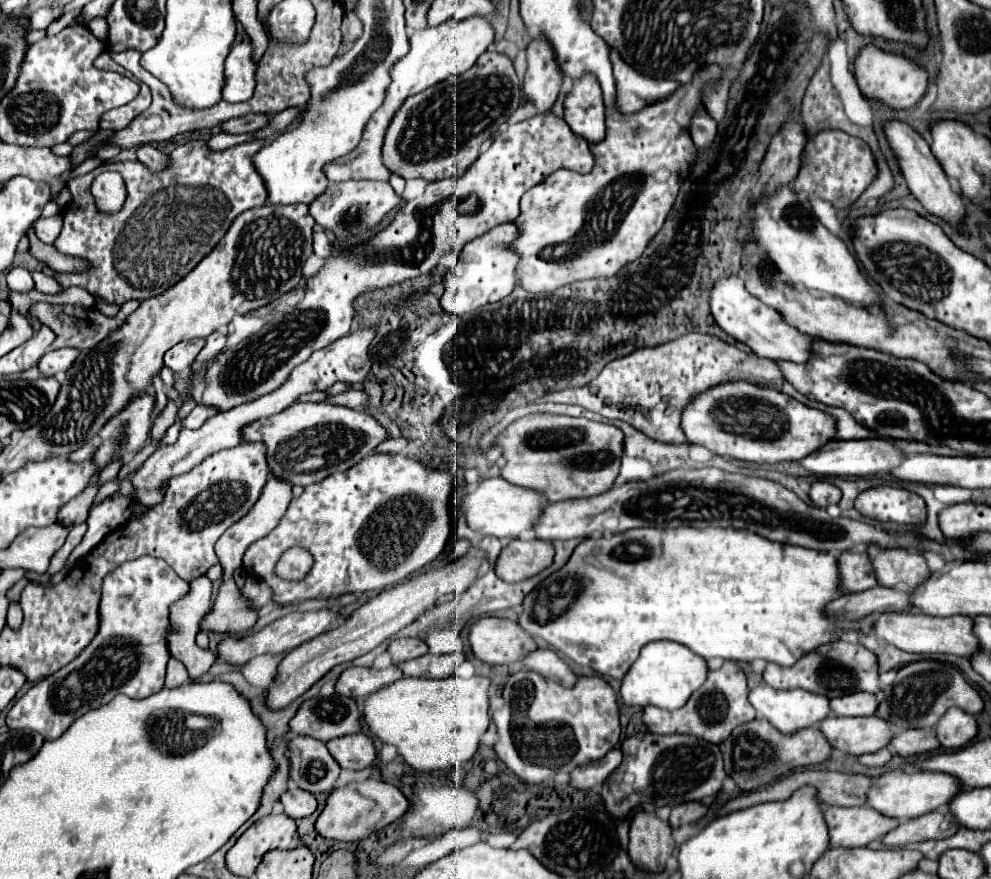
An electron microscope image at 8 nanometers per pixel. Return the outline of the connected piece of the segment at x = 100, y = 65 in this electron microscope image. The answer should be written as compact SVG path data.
M101 53L101 55L95 59L95 67L97 67L97 69L107 69L107 71L117 71L117 73L123 73L123 75L127 75L127 77L133 77L131 73L127 73L127 69L123 69L119 63L115 63L109 53Z

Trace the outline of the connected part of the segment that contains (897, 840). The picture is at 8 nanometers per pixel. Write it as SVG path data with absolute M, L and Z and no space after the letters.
M931 811L921 817L913 817L909 821L899 823L895 829L891 829L887 835L883 835L883 843L887 847L903 847L917 841L927 839L945 839L955 835L959 829L959 823L951 817L949 811Z

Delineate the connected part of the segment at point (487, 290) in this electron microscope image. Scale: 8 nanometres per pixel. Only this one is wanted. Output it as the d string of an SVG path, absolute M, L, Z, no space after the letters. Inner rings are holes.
M501 223L481 237L473 239L463 247L463 253L455 267L451 267L445 275L445 291L441 295L441 305L445 311L453 315L465 315L475 311L481 305L495 303L511 295L517 283L517 263L519 255L511 247L511 243L519 237L519 229L515 223Z

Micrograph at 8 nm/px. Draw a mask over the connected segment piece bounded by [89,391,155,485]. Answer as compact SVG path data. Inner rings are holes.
M145 391L141 395L135 395L129 399L129 403L115 415L111 417L103 429L97 433L101 443L99 447L95 449L93 457L91 457L91 463L95 465L95 475L89 479L89 485L99 485L99 473L105 465L109 465L111 461L119 461L119 463L125 463L125 461L131 461L133 455L145 445L145 441L149 439L149 429L151 429L151 417L153 417L153 407L155 407L155 395L153 391Z

